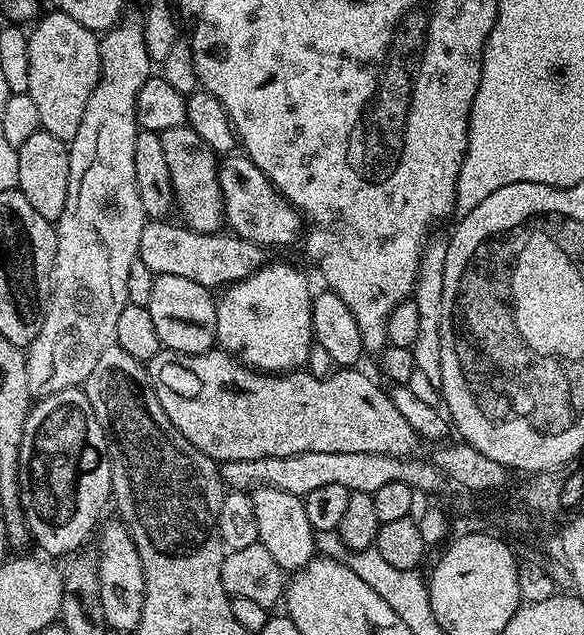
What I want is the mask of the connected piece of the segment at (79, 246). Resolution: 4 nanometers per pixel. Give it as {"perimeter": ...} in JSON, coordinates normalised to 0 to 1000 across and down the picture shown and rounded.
{"perimeter":[[[216,28],[202,35],[200,41],[188,43],[185,49],[171,57],[173,71],[173,120],[156,146],[156,159],[149,159],[149,172],[142,172],[142,191],[135,191],[135,209],[116,227],[118,235],[118,283],[115,285],[115,323],[108,323],[108,335],[94,346],[98,361],[98,397],[94,398],[94,417],[91,419],[91,457],[84,466],[84,483],[77,488],[74,512],[67,518],[67,531],[50,542],[43,553],[43,567],[46,569],[46,606],[50,620],[58,630],[79,628],[103,616],[113,616],[118,609],[137,611],[144,605],[146,595],[163,581],[163,569],[188,545],[197,534],[197,512],[204,512],[204,493],[217,482],[221,469],[217,468],[217,428],[224,417],[235,408],[235,394],[238,392],[238,373],[245,373],[245,361],[252,350],[252,340],[245,329],[245,317],[238,317],[238,298],[231,291],[231,216],[238,205],[235,198],[235,154],[245,134],[259,123],[259,109],[264,110],[265,101],[255,91],[252,71],[248,69],[248,44],[240,35]]]}

